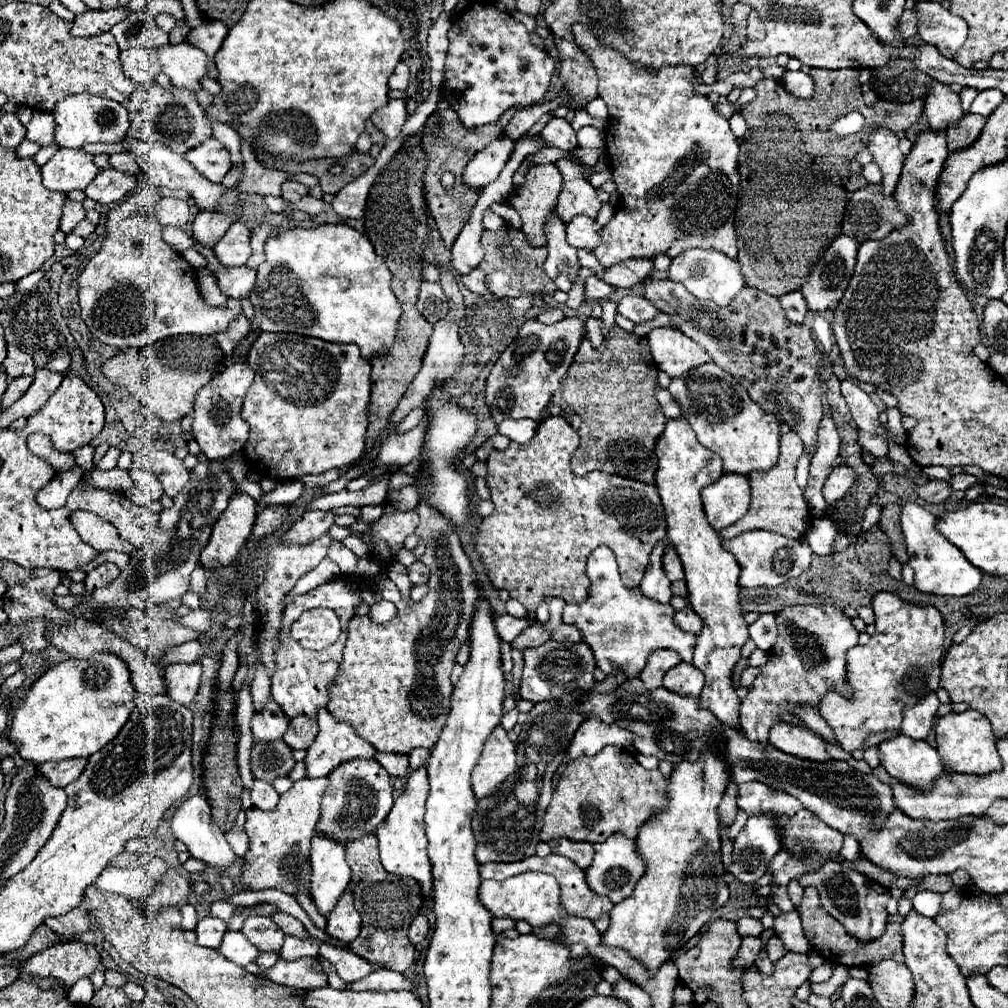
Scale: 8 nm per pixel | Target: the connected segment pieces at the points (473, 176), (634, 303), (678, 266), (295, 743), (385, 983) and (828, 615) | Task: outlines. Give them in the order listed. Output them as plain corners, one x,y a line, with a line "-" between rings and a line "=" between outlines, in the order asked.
499,137
489,143
485,149
475,153
475,157
463,169
463,183
473,189
483,189
491,181
497,179
505,163
509,161
509,153
513,151
513,141
509,137
=
629,295
619,301
619,313
633,323
643,323
651,321
659,313
659,309
641,295
=
689,249
677,255
669,267
669,279
683,283
687,291
697,299
715,301
719,307
729,305
729,301
745,287
737,261
725,257
721,251
705,251
705,249
=
299,715
289,721
289,729
283,735
283,741
293,749
309,749
319,733
317,719
=
331,969
329,971
329,987
335,987
335,989
353,989
353,991
399,991
399,989
405,989
405,991
413,991
415,985
405,979
405,975
397,973
397,971
387,971
387,969
379,969
379,971
373,971
369,977
363,977
361,981
357,983
345,983
341,981
335,971
=
783,607
777,613
779,641
769,651
767,665
761,667
761,675
751,685
749,695
741,703
741,729
751,741
769,743
769,729
781,723
781,715
789,713
797,717
797,707
819,707
821,699
829,691
837,691
851,697
847,681
845,653
857,645
857,631
851,619
835,607

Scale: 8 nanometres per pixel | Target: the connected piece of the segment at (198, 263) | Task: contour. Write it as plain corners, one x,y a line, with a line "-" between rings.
195,247
187,248
181,255
183,255
183,258
195,269
206,267
207,265
206,257

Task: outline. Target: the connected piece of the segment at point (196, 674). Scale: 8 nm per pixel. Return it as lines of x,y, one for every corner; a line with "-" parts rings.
173,663
169,669
165,669
165,681
169,697
189,707
201,683
201,665

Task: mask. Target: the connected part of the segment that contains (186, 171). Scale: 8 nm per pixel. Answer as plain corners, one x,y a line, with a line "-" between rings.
125,137
123,141
127,141
127,153
131,157
135,157
137,165
143,169
145,177
157,185
157,187
179,187
183,191
189,193
189,197
195,201
195,205
201,209
201,211
219,211
219,201
221,201
221,195
225,191
223,185
215,185
211,181
207,181
205,177
201,177
197,173
197,169
179,153
171,151
167,145
161,145
161,143
153,143
153,141
141,141
141,139
131,139
131,137

